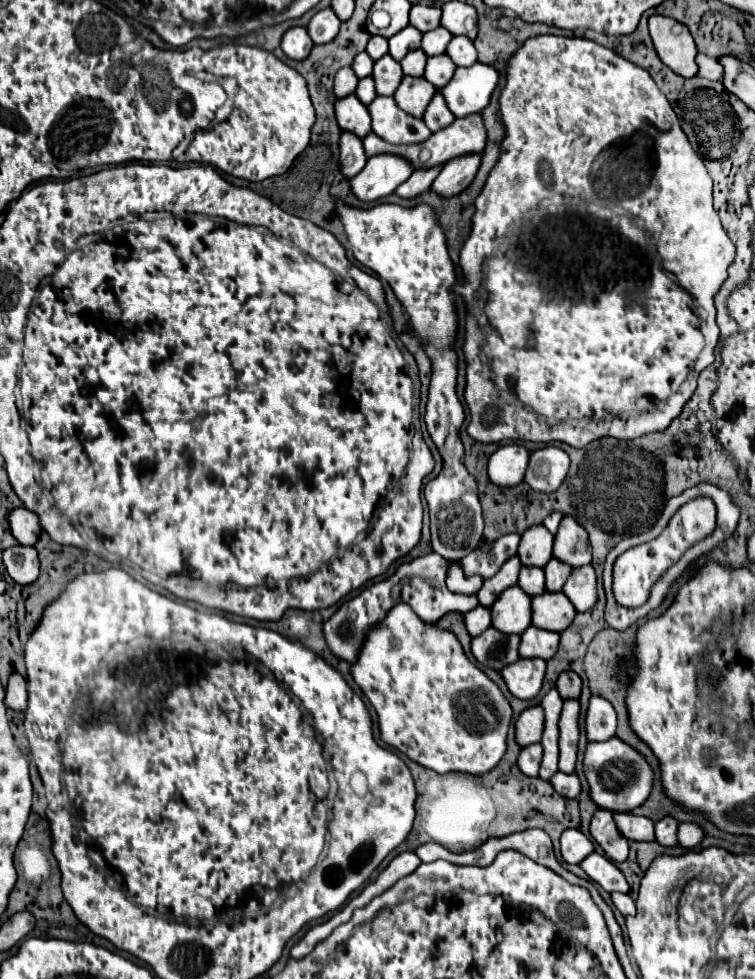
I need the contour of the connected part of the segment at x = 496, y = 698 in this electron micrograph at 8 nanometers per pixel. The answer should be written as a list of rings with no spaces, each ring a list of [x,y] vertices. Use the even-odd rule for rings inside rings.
[[[398,604],[372,628],[368,644],[360,652],[360,660],[352,664],[352,676],[378,714],[382,742],[406,754],[410,760],[438,774],[484,774],[504,756],[512,718],[508,700],[500,688],[466,658],[456,636],[432,624],[424,624],[408,604]],[[460,692],[484,694],[488,708],[498,718],[498,726],[484,732],[466,728],[462,702],[458,702]]]

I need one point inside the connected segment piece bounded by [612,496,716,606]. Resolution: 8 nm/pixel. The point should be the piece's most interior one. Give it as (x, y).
(636, 570)

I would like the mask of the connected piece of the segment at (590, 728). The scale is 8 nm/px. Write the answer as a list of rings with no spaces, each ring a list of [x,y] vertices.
[[[592,696],[586,710],[586,738],[588,742],[604,742],[616,734],[616,712],[608,700]]]

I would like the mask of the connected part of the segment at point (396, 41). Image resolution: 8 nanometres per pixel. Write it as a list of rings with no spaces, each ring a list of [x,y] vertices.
[[[406,26],[388,40],[388,54],[400,62],[408,52],[420,48],[420,40],[422,40],[422,32],[416,32],[416,28]]]

